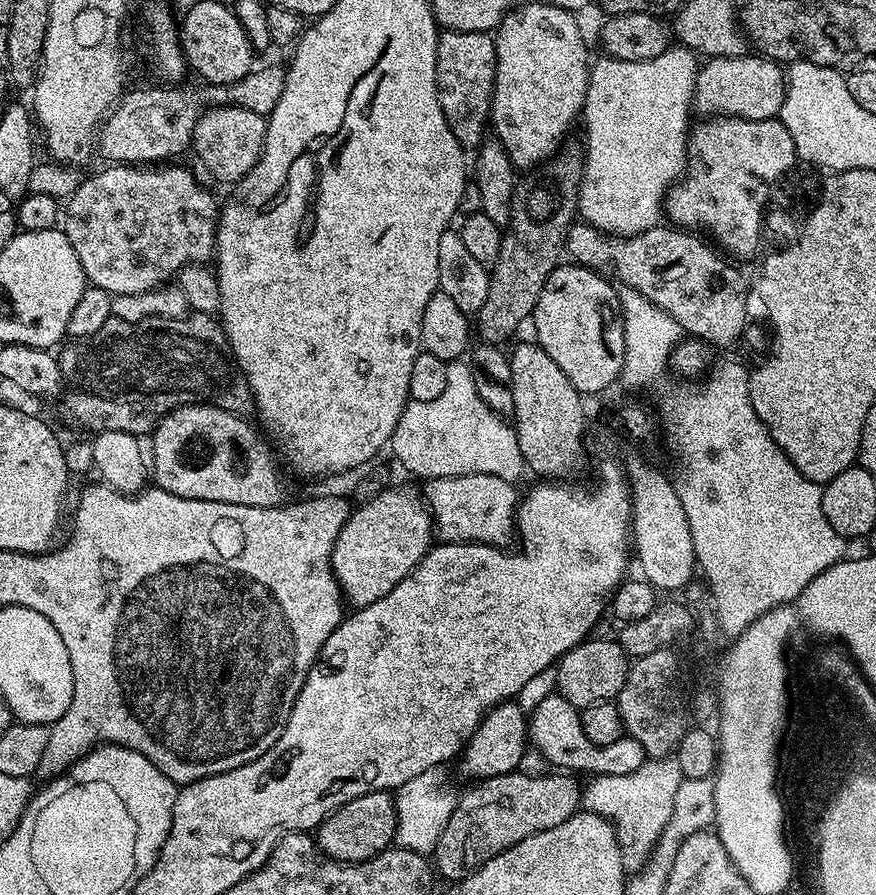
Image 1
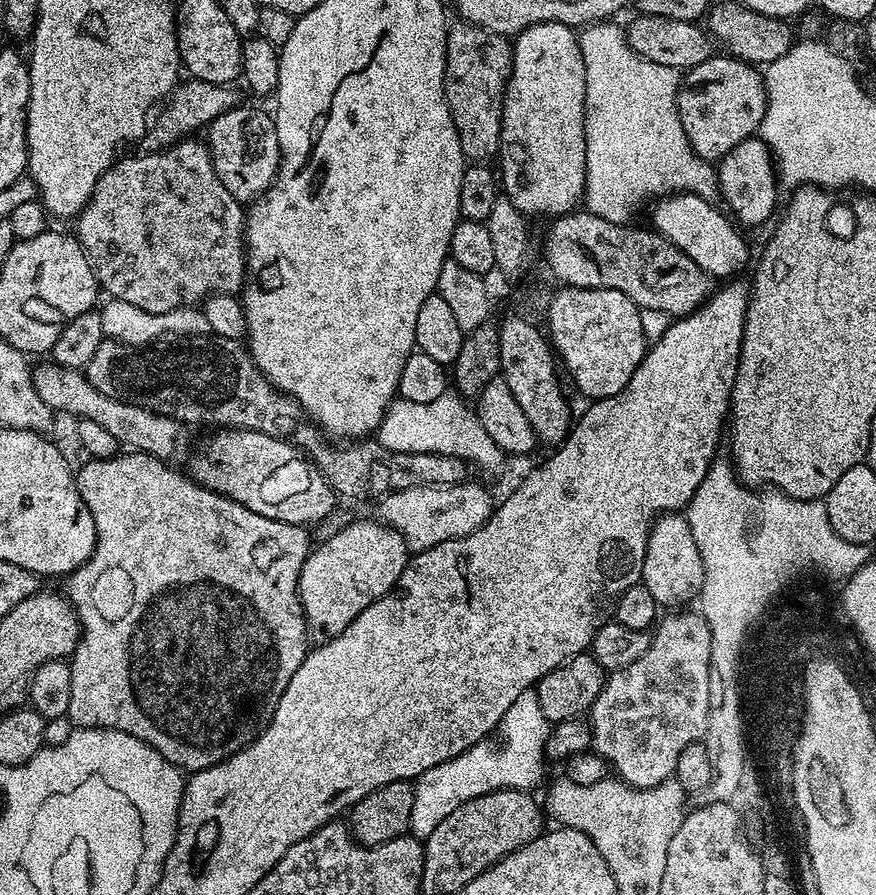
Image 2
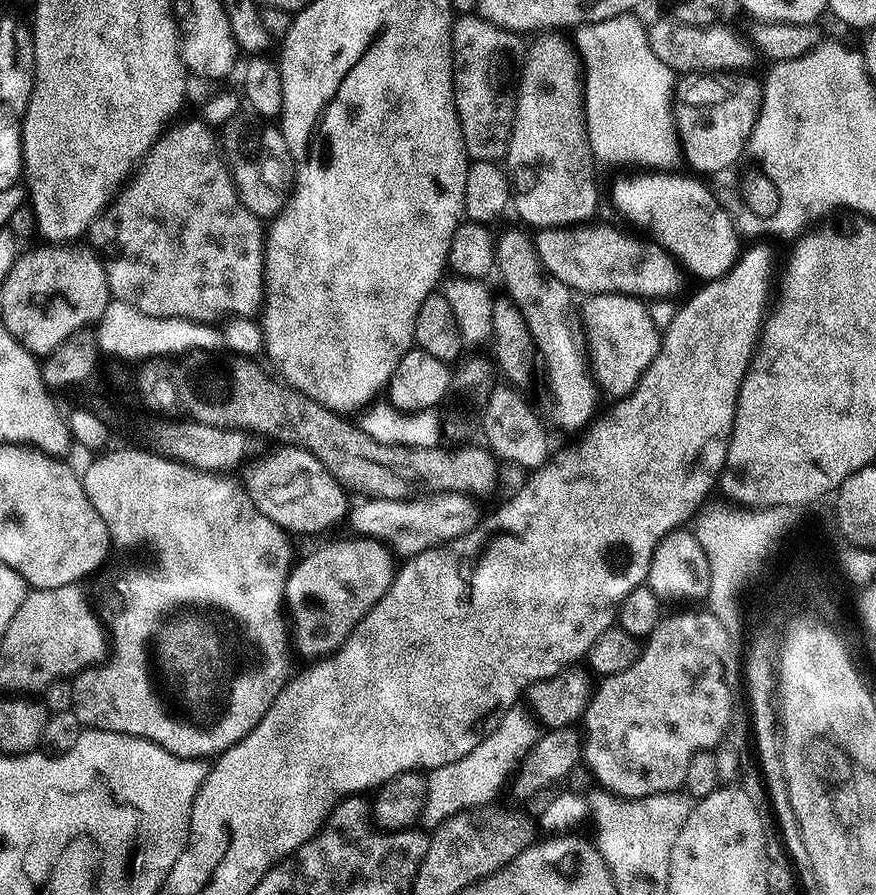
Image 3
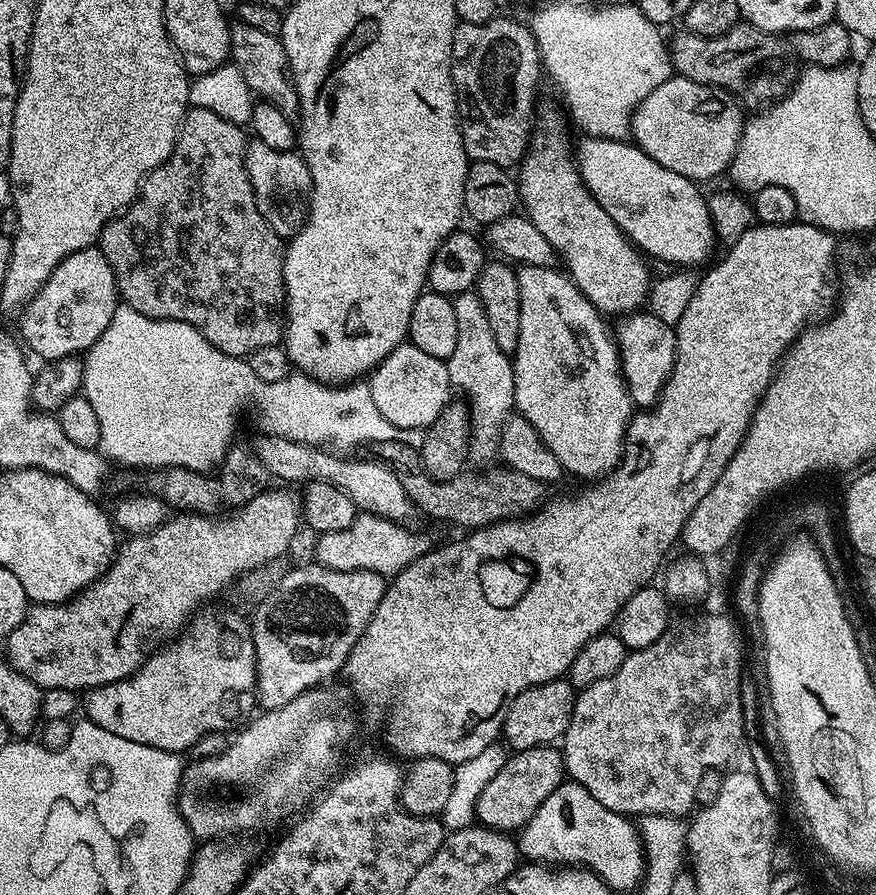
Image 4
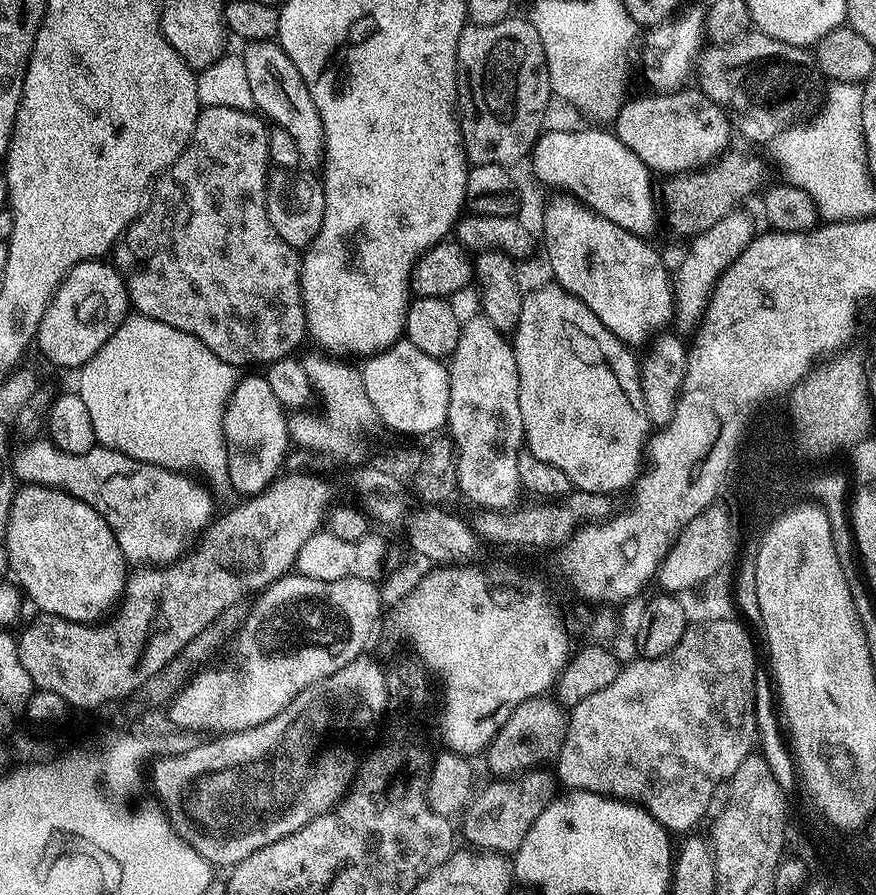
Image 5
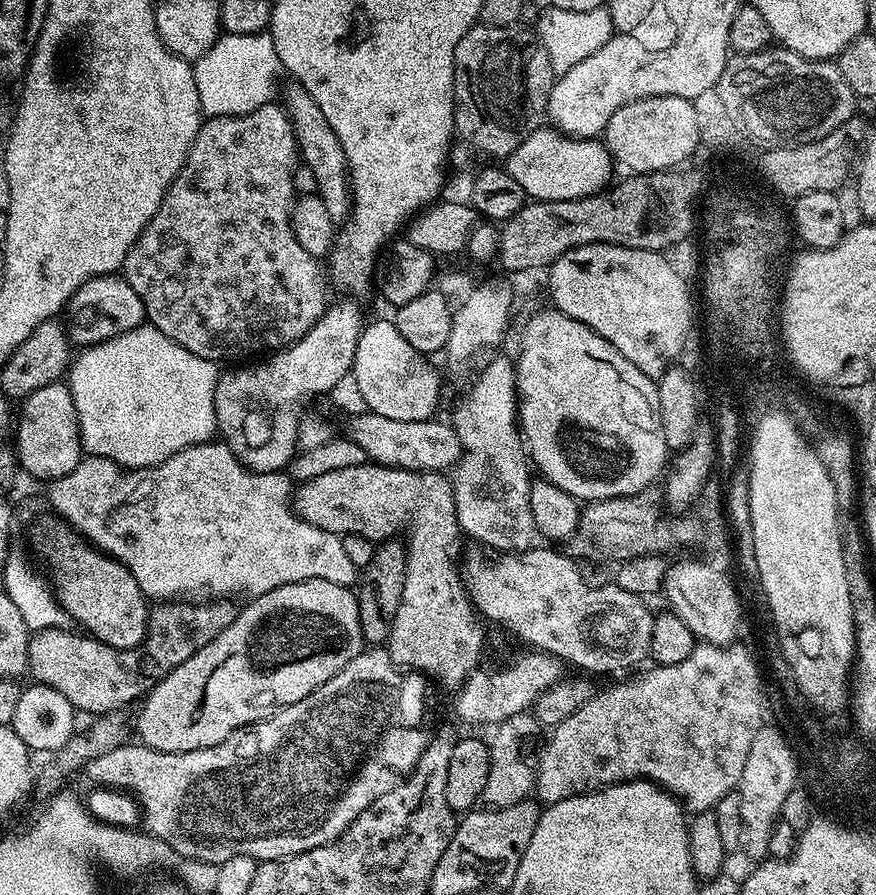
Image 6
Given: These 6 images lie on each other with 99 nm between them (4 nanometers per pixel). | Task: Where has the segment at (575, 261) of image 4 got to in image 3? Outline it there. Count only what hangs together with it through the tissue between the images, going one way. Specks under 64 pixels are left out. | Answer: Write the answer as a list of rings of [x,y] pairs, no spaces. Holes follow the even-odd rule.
[[[544,34],[539,37],[536,45],[529,47],[526,52],[526,63],[522,74],[520,75],[520,94],[516,97],[516,117],[512,123],[512,138],[508,147],[506,157],[506,171],[508,182],[512,186],[511,207],[516,208],[516,212],[528,224],[533,224],[533,229],[541,228],[571,228],[573,226],[584,226],[589,223],[588,220],[596,212],[596,207],[600,204],[600,188],[596,185],[596,167],[597,161],[592,154],[592,147],[588,145],[588,131],[584,125],[584,94],[582,91],[582,65],[578,59],[577,53],[573,47],[559,40],[559,35]]]

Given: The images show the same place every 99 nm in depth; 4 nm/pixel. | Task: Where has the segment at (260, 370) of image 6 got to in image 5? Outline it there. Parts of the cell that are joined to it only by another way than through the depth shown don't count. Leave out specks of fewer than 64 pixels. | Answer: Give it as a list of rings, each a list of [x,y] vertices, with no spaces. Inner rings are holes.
[[[241,375],[237,379],[236,385],[232,388],[232,393],[228,396],[228,404],[224,407],[224,445],[228,451],[226,480],[232,483],[234,491],[241,492],[241,497],[257,496],[261,488],[269,488],[272,481],[281,475],[282,469],[285,467],[285,457],[290,451],[288,416],[285,407],[274,396],[267,375]]]

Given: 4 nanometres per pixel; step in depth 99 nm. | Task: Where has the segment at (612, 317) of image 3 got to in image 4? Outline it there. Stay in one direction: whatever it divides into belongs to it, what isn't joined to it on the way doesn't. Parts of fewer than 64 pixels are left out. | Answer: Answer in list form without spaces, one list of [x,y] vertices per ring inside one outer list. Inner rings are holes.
[[[637,310],[625,315],[614,328],[616,348],[619,352],[620,374],[633,405],[648,410],[660,398],[660,392],[676,361],[676,332],[648,310]]]

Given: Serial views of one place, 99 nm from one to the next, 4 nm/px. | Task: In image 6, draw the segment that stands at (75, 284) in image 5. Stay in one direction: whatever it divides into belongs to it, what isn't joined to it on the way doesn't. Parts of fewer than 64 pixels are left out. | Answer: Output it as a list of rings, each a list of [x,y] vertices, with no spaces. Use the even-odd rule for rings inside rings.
[[[123,275],[95,276],[72,295],[66,305],[66,327],[76,346],[91,346],[118,334],[126,334],[145,323],[144,303],[124,280]]]

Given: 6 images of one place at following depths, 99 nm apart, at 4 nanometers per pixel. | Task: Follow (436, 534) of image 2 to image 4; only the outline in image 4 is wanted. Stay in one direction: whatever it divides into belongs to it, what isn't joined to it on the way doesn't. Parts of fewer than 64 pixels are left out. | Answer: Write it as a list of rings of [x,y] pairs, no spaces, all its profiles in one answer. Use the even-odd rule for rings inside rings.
[[[357,515],[354,523],[346,530],[325,532],[317,539],[320,541],[316,544],[315,563],[334,570],[370,570],[385,578],[397,576],[430,548],[427,538],[408,526],[407,523],[387,520],[381,516]]]

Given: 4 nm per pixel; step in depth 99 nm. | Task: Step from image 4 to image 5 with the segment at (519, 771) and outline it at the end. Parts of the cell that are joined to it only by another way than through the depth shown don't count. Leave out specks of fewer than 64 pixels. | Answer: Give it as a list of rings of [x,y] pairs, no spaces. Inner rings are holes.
[[[533,770],[521,773],[517,778],[496,778],[472,797],[471,804],[463,813],[464,836],[476,850],[497,854],[515,854],[522,846],[522,838],[534,826],[538,814],[546,810],[551,800],[558,795],[558,781],[551,771]]]

